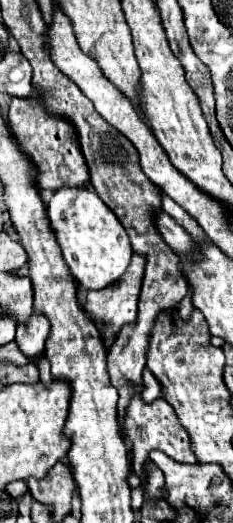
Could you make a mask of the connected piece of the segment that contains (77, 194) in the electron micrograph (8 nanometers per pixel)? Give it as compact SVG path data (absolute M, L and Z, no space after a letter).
M59 189L51 197L47 211L63 249L63 257L83 289L105 289L125 273L133 255L129 235L117 221L117 215L97 197L93 189Z

